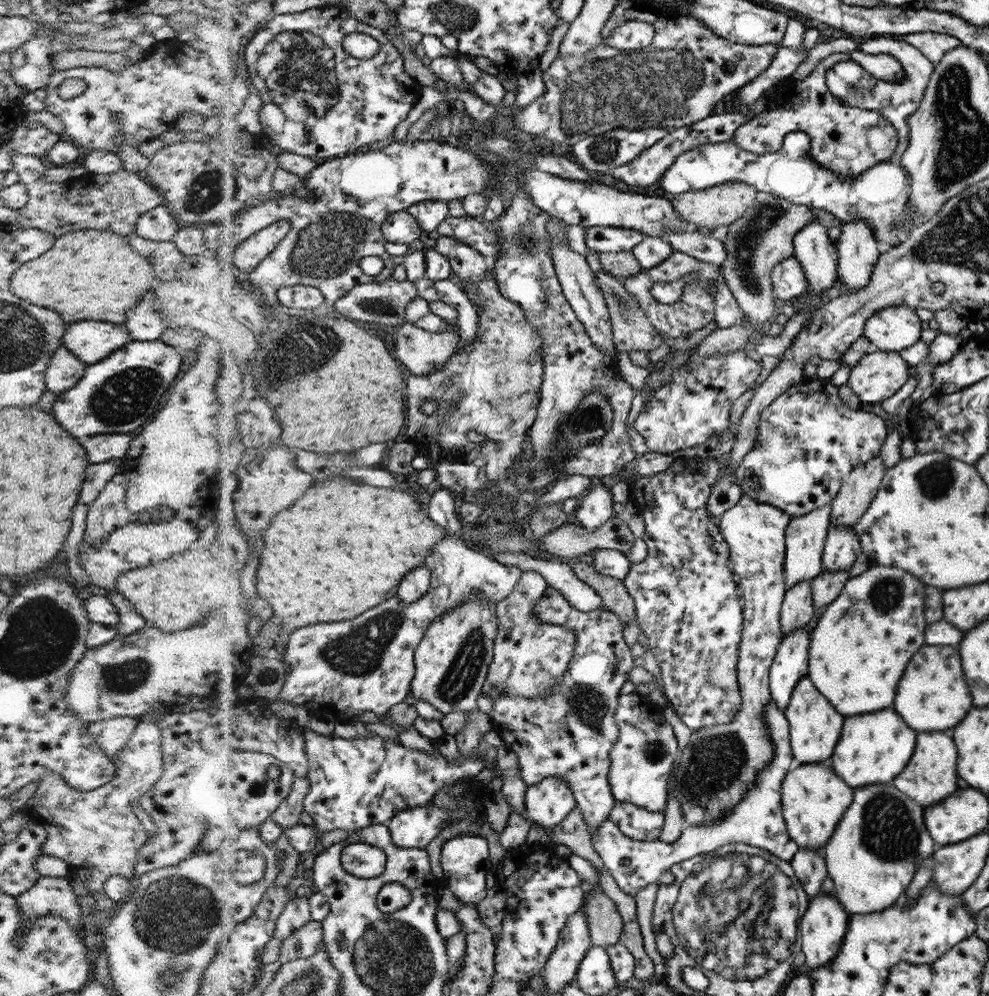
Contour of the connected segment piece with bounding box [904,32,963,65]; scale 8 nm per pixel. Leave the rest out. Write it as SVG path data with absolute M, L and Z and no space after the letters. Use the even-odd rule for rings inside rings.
M936 32L905 34L904 41L914 45L917 49L921 49L921 51L933 61L934 65L938 64L946 52L963 45L955 36L938 34Z

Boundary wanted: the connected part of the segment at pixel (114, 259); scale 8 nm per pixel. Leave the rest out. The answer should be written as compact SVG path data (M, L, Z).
M92 228L71 231L56 237L48 252L25 262L12 275L11 291L18 298L55 310L67 324L78 320L102 320L112 324L124 324L126 312L134 308L155 284L152 263L136 251L127 238L114 235L109 230Z

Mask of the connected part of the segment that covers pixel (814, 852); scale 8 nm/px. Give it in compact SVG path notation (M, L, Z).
M800 847L790 863L809 899L822 892L822 883L829 876L822 850Z

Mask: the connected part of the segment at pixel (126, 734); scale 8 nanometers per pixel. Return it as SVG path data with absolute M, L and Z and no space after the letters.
M116 717L87 725L90 736L115 764L115 758L131 739L138 720L134 717Z

